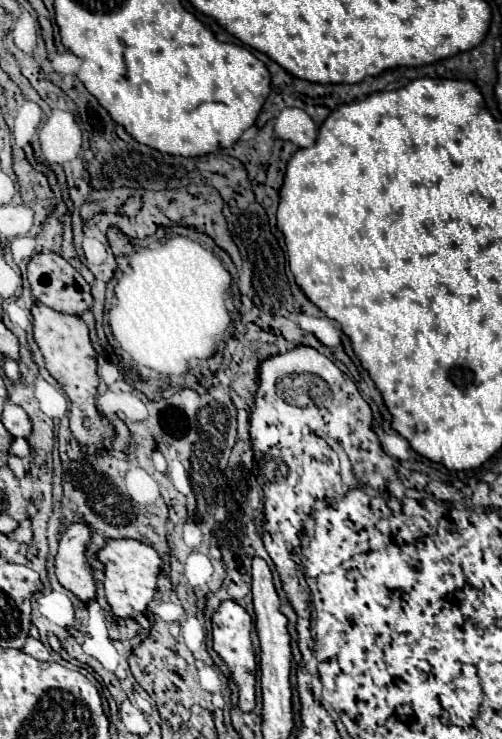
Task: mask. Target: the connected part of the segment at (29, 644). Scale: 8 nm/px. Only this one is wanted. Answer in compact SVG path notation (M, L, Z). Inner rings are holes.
M28 638L28 640L26 640L24 652L30 654L30 656L34 656L34 658L40 660L40 662L52 662L50 650L48 650L40 640L36 640L36 638Z

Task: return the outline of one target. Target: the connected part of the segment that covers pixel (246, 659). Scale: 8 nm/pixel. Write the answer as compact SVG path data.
M226 600L220 604L216 614L212 616L212 632L214 632L214 650L222 656L226 666L230 668L238 688L240 688L240 710L250 712L256 706L256 656L254 656L254 646L250 638L252 630L252 618L250 614L236 604L234 600Z

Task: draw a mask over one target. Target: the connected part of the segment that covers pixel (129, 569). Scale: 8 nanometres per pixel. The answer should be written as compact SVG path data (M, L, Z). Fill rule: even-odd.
M106 540L106 546L98 552L98 558L106 566L104 588L112 612L120 618L136 618L138 614L146 614L146 608L156 594L156 580L162 570L162 558L158 552L138 540Z

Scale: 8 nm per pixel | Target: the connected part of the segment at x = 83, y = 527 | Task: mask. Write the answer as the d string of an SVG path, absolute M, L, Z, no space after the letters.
M88 522L70 524L62 538L56 554L56 576L58 582L74 592L82 602L90 602L96 596L96 582L92 568L86 564L84 550L90 542Z

